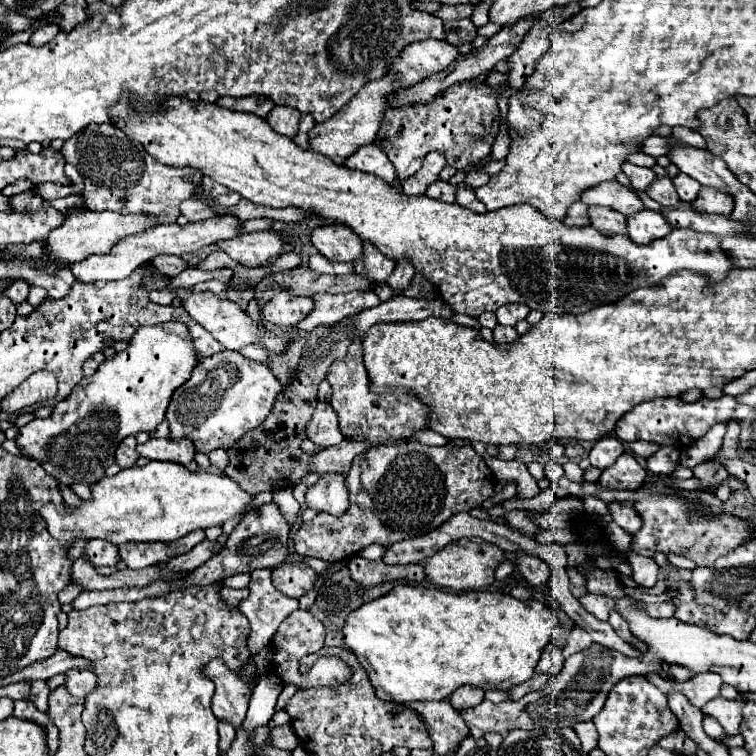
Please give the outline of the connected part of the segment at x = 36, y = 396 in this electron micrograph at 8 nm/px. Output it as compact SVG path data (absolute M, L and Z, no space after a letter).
M37 372L37 374L31 374L21 386L17 386L8 394L5 402L1 402L1 406L5 406L5 410L9 412L19 412L21 408L51 400L55 398L55 394L57 394L55 376L49 372Z

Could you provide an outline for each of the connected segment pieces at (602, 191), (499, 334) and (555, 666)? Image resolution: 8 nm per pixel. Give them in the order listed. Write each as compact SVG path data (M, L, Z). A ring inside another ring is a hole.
M607 180L607 182L599 182L597 186L587 188L581 194L581 202L585 202L587 206L597 204L597 206L607 206L613 208L625 216L635 214L637 210L643 210L643 202L637 198L635 192L631 192L629 188L621 186L617 180Z
M497 324L497 328L493 330L493 336L495 336L495 342L499 342L499 344L515 342L519 338L519 334L515 332L513 326L503 326L503 324Z
M551 642L543 650L543 656L537 664L537 674L545 674L545 672L547 674L559 674L563 668L563 662L565 662L565 658L561 654L561 648L555 642Z

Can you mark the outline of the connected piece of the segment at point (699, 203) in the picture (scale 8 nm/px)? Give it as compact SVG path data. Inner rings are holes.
M703 186L697 200L693 202L693 206L697 206L697 210L705 210L707 214L731 214L733 212L733 196L723 190Z

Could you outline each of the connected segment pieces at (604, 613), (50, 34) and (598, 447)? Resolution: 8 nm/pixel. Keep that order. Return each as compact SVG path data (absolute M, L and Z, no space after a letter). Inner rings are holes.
M585 594L579 598L579 604L585 606L585 610L589 614L593 614L599 620L607 620L611 610L613 610L613 600L605 598L605 596L597 596L597 594Z
M55 24L41 26L41 28L37 28L37 30L31 34L31 40L29 40L29 44L33 44L33 46L43 46L43 44L47 44L49 40L53 40L57 32L59 32L59 28L57 28Z
M601 438L595 442L595 446L591 448L589 452L589 462L591 466L599 468L599 470L605 470L609 468L619 456L623 454L623 444L617 440L617 438Z

